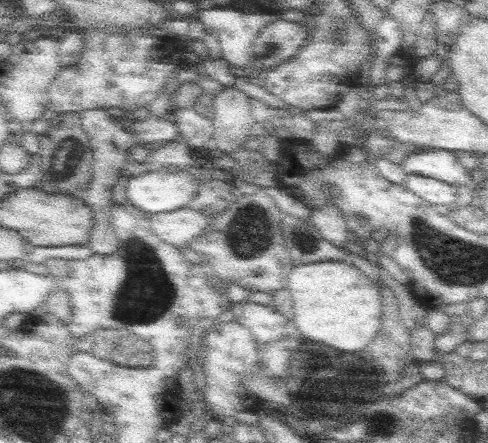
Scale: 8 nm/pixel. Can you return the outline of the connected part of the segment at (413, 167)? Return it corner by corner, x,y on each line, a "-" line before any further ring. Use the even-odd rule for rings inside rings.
428,149
429,152
411,154
401,162
406,174
430,176
443,182
453,184
458,189
461,184
471,184
472,178
469,169
461,165
454,151
443,149

